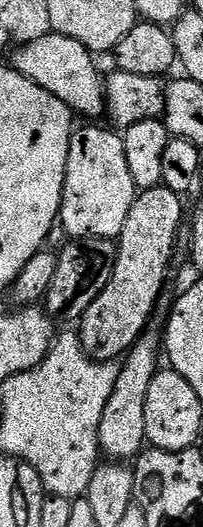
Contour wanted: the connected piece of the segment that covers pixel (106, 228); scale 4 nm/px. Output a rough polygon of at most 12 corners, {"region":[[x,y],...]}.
{"region":[[72,134],[59,223],[119,238],[138,195],[123,139]]}

